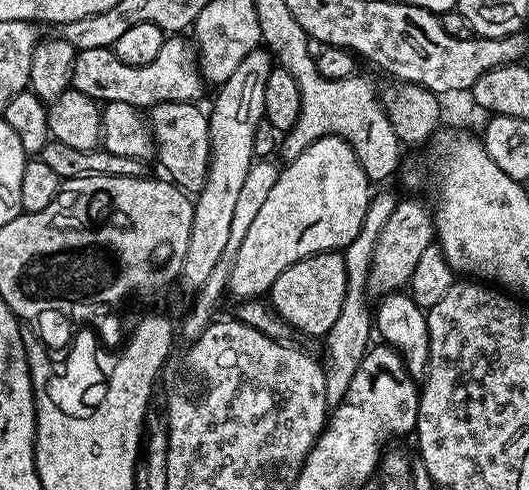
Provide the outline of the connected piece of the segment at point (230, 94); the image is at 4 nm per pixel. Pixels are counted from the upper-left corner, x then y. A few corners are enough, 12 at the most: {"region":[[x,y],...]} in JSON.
{"region":[[259,48],[209,107],[208,176],[180,275],[204,284],[256,161],[271,51]]}

